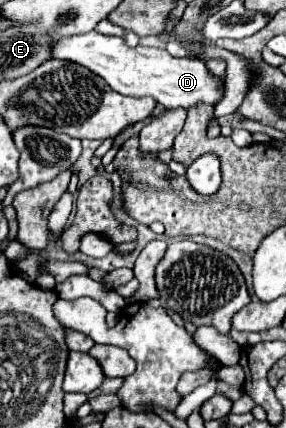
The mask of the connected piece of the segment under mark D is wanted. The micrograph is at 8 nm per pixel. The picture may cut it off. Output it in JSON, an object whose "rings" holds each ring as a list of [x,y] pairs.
{"rings":[[[88,32],[80,36],[72,36],[68,40],[60,40],[56,48],[52,48],[52,58],[72,60],[76,64],[86,66],[88,70],[102,76],[112,90],[124,96],[144,98],[150,96],[166,108],[192,108],[196,104],[218,104],[224,98],[224,80],[214,76],[204,60],[200,58],[174,58],[166,50],[136,46],[128,48],[122,38],[102,36],[98,32]]]}

